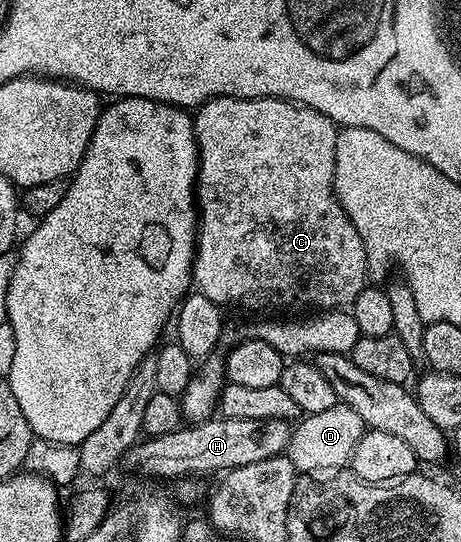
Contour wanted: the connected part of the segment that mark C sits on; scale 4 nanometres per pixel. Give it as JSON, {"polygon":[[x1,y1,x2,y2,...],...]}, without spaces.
{"polygon":[[219,97,218,99,208,99,196,108,193,115,193,132,197,138,197,190,195,192,195,202,199,208,199,226,197,229,197,237,195,240,195,254,193,256,193,277,192,282,195,284,196,290,202,295,211,297,211,301,215,301,219,305,230,303,233,307,242,307,245,311,305,311,309,313,320,313,327,311,336,311,338,309,348,308,355,301,355,297,359,297,359,293,367,285,367,264,365,261,365,250,363,249,363,241,359,237,359,233,355,229,355,225,347,217,347,213,341,207,341,202,337,200,337,195,333,191,333,178,335,177,335,149,337,148,337,132,339,128,337,124,331,122,327,117,323,117,323,113,319,113,310,107,302,107,299,103,290,103,288,99,240,99,239,97]]}

